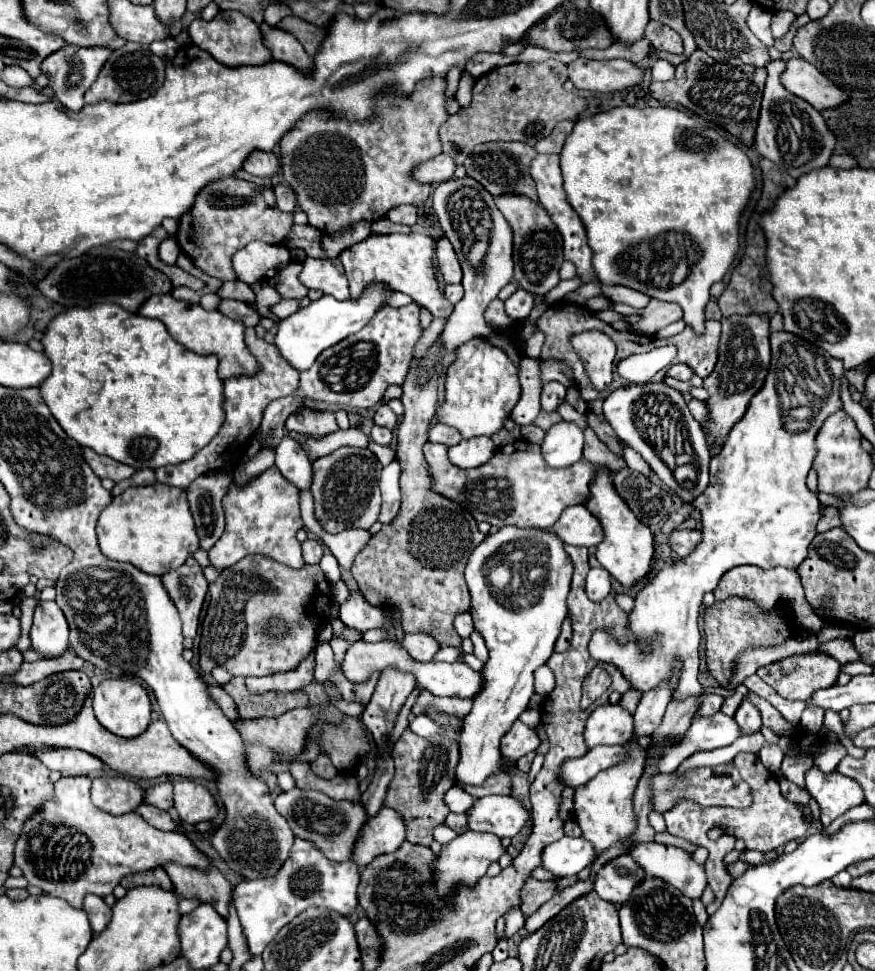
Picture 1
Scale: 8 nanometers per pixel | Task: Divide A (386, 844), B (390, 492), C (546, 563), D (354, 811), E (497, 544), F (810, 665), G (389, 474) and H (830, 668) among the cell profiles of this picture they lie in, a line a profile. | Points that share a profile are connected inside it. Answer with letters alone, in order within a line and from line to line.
A
B G
C E
D
F H

